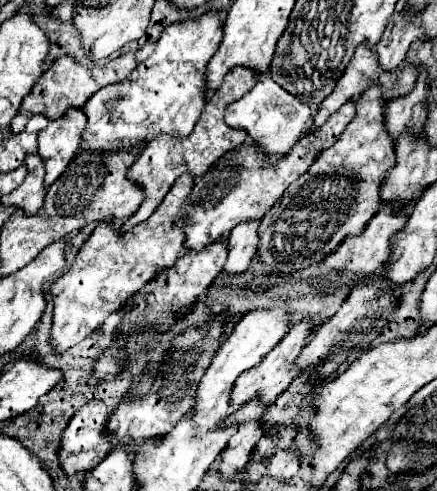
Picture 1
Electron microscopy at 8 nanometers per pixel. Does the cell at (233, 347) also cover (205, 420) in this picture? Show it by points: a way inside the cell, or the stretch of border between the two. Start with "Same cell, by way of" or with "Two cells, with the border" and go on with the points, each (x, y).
Same cell, by way of (233, 354), (206, 414)

